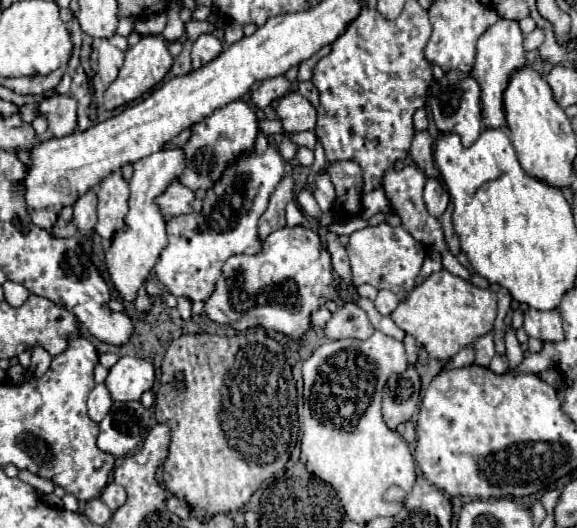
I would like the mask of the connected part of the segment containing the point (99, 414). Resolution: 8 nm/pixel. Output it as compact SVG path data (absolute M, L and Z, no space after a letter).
M96 384L96 388L88 396L88 416L94 422L100 422L112 406L112 396L106 388L106 384Z

